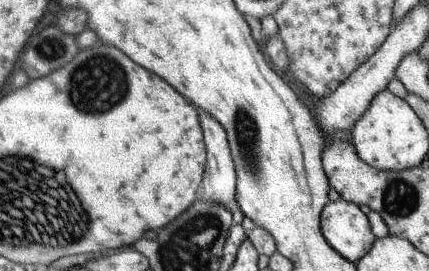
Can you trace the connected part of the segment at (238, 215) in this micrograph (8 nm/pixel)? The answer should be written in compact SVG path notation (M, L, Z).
M194 107L197 112L201 133L203 136L203 143L205 146L205 165L202 173L201 186L198 197L203 201L220 203L225 206L232 214L234 224L240 225L243 214L240 212L238 206L235 204L235 168L230 156L229 146L224 129L220 123L200 107Z

